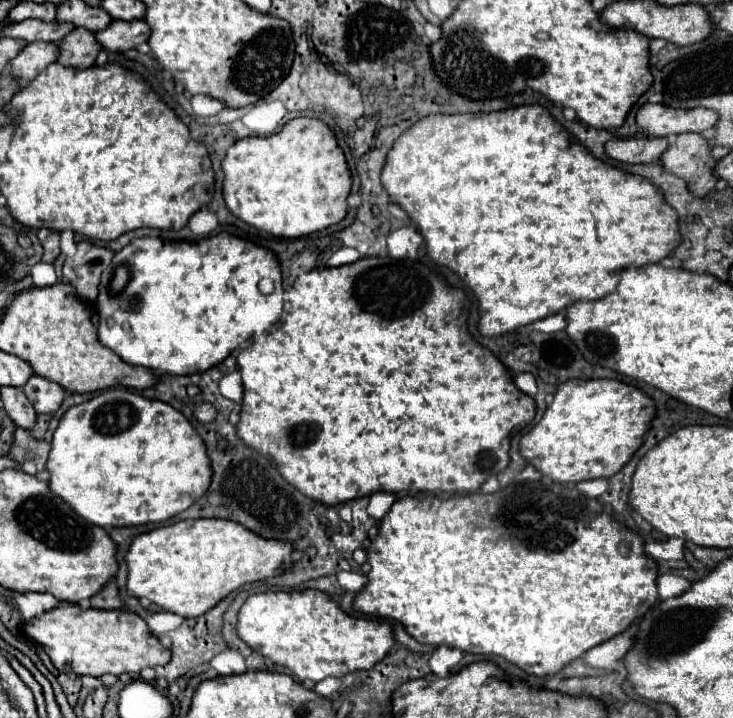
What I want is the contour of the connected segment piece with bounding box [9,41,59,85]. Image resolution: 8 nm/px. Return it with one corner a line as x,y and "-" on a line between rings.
35,41
35,45
27,45
9,63
9,73
15,75
21,81
21,85
27,85
33,77
41,73
41,69
57,61
57,57
59,57
59,43
51,45
45,41

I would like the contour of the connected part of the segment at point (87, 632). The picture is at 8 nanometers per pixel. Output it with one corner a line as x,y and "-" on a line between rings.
67,603
53,611
47,611
43,617
35,617
31,623
25,625
25,633
33,641
43,645
59,671
73,677
103,677
107,673
137,675
145,667
165,665
171,659
171,651
163,647
161,641
149,631
147,623
137,613
125,609
101,611

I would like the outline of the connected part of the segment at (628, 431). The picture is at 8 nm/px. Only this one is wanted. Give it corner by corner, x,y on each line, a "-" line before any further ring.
571,379
557,387
543,419
521,439
521,455
545,477
557,483
579,483
587,479
613,477
643,445
643,437
655,419
655,403
639,387
617,379

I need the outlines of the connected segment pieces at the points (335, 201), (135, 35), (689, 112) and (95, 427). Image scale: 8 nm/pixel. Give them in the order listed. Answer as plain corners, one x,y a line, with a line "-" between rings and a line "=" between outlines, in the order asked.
297,117
275,135
239,139
227,149
223,171
223,197
231,213
275,237
311,235
347,215
351,171
335,133
319,119
=
143,19
113,21
107,29
97,33
97,41
107,51
129,51
145,43
149,35
151,35
151,29
=
647,103
637,113
637,123
655,137
679,133
703,133
715,127
717,113
711,109
671,109
659,103
=
107,389
91,401
67,409
53,435
47,471
51,473
51,491
67,501
75,513
99,527
161,523
193,505
211,483
207,447
183,413
129,389

